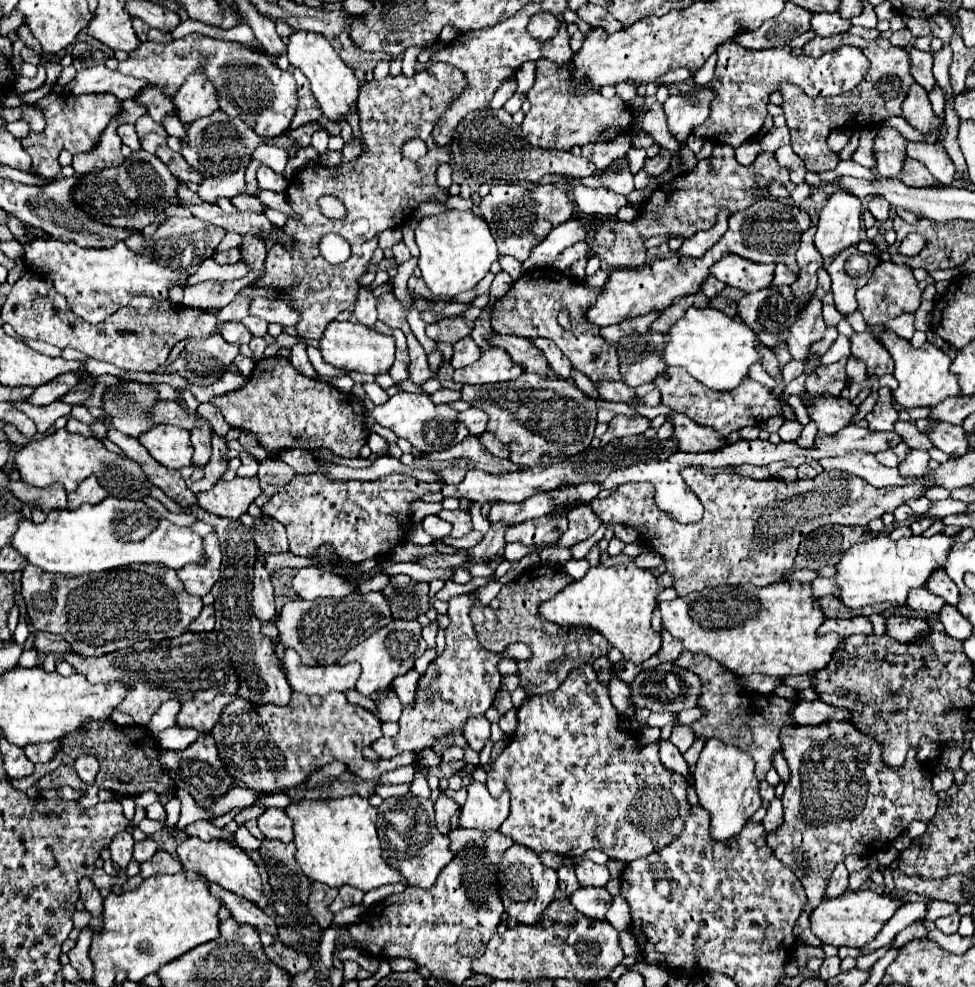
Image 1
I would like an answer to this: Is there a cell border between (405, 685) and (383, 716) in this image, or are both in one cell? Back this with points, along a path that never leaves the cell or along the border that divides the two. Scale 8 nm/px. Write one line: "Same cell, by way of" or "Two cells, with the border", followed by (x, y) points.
Two cells, with the border (389, 690), (394, 691), (398, 695), (398, 698), (400, 699), (400, 702), (403, 704), (403, 706)

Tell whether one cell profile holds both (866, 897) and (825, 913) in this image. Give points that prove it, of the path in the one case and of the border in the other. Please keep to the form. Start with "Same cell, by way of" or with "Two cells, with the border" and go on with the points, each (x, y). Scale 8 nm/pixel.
Same cell, by way of (845, 902)

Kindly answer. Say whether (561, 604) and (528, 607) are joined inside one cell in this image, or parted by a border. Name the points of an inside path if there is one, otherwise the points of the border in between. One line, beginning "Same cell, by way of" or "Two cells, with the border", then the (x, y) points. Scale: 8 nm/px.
Two cells, with the border (567, 586), (560, 590), (556, 596), (546, 598), (538, 608), (539, 615), (542, 618), (559, 624)

